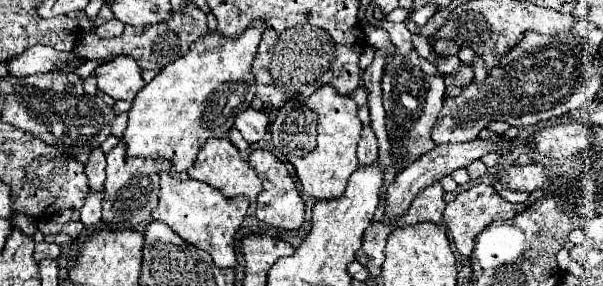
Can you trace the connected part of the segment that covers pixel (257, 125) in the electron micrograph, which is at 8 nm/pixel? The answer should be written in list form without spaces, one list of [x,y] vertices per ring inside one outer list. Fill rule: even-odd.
[[[247,109],[243,113],[239,113],[239,117],[235,117],[235,127],[239,129],[239,133],[249,141],[255,143],[259,139],[263,139],[267,127],[269,127],[269,115],[263,111],[255,111],[255,109]]]

